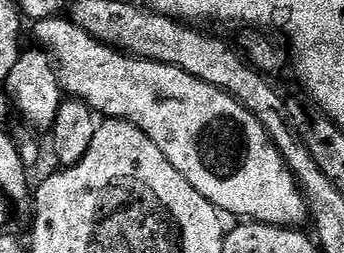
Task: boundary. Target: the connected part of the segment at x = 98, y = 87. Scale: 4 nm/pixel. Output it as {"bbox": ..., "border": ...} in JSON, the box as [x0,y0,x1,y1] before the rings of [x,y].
{"bbox":[32,16,308,228],"border":[[[55,16],[39,19],[32,24],[32,27],[33,35],[38,42],[36,44],[55,60],[55,69],[59,72],[59,83],[63,86],[64,96],[88,103],[96,116],[106,117],[107,119],[126,119],[128,123],[133,124],[137,129],[141,129],[147,134],[149,141],[153,141],[153,145],[157,145],[157,149],[161,149],[161,153],[165,153],[169,165],[173,165],[173,169],[177,169],[177,173],[181,173],[181,177],[185,177],[185,181],[189,181],[189,185],[193,185],[193,189],[197,189],[197,193],[201,193],[201,197],[205,197],[213,206],[218,207],[220,212],[227,214],[228,211],[231,215],[239,215],[235,217],[243,221],[268,223],[278,227],[298,228],[303,225],[303,222],[308,222],[307,198],[303,196],[303,190],[299,188],[293,173],[287,168],[287,163],[281,157],[279,150],[276,149],[274,141],[267,135],[267,130],[261,125],[261,121],[257,121],[257,117],[249,109],[245,109],[240,105],[238,99],[230,95],[228,91],[209,85],[189,73],[185,73],[180,67],[154,63],[152,59],[138,59],[136,55],[129,55],[126,51],[120,51],[118,47],[111,47],[107,43],[97,41],[89,34],[86,26],[79,24],[78,27],[77,24],[70,23],[67,17]]]}

